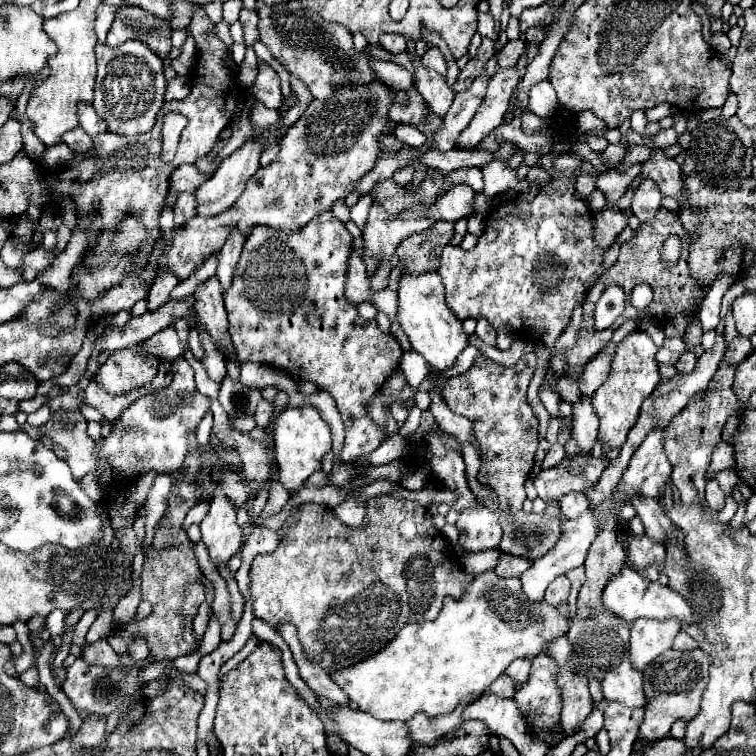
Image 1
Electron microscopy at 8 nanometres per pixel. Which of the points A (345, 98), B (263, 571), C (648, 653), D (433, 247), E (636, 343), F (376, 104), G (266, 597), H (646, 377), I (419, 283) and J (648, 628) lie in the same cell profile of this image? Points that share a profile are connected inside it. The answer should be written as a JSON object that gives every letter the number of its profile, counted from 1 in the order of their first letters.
{"A":1,"B":2,"C":3,"D":4,"E":5,"F":1,"G":2,"H":5,"I":6,"J":3}

